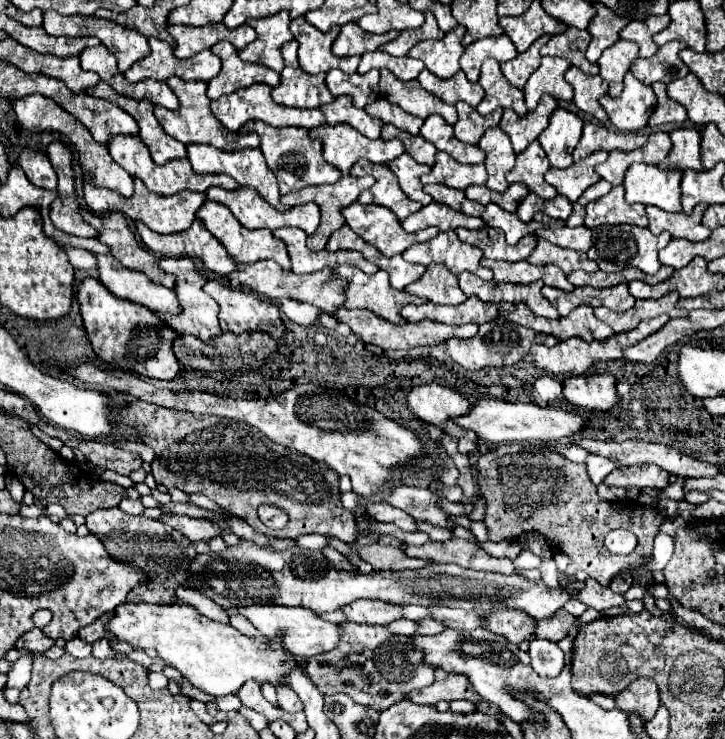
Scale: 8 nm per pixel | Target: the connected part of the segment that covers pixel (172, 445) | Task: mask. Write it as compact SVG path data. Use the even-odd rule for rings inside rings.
M142 400L130 402L118 424L134 426L142 442L156 452L156 460L152 462L156 484L176 486L188 494L206 494L218 506L248 522L256 532L276 538L324 534L348 544L354 544L360 536L356 516L340 502L340 476L326 464L272 442L248 424L222 416L162 408ZM264 502L288 512L290 522L286 528L270 530L258 520L256 508Z

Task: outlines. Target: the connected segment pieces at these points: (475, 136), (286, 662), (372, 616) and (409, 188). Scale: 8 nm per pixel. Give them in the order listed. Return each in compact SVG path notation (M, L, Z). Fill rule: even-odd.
M458 102L456 110L458 110L458 122L454 124L454 136L464 144L476 144L486 132L484 116L480 116L476 108L468 106L466 102Z
M124 602L116 608L116 616L106 624L106 628L120 640L130 642L134 648L156 648L158 656L166 664L176 668L184 678L190 680L190 684L210 696L236 694L248 680L258 684L270 682L274 686L288 684L286 676L290 668L304 668L304 662L296 662L296 656L284 648L284 632L264 640L244 636L230 624L214 622L188 604L160 606L146 602Z
M356 600L344 608L344 614L350 622L364 622L364 624L390 624L402 618L402 606L394 606L388 602L376 600Z
M406 152L402 156L398 156L396 160L392 160L388 166L396 174L396 178L400 182L400 188L404 190L404 194L410 200L420 202L422 206L428 206L432 202L432 198L428 194L424 194L422 182L420 182L420 176L422 174L428 174L430 172L430 166L420 164L420 162L414 162Z

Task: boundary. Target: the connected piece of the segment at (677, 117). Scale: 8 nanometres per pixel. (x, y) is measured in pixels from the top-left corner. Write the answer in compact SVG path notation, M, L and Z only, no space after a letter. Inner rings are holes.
M654 82L652 88L654 88L656 96L658 96L658 104L656 104L654 114L650 116L648 126L650 126L650 128L656 128L656 126L660 126L660 124L670 124L670 122L684 124L684 122L688 120L688 114L686 114L686 110L682 108L682 104L678 104L676 100L672 100L672 98L666 94L666 84L664 84L664 82Z

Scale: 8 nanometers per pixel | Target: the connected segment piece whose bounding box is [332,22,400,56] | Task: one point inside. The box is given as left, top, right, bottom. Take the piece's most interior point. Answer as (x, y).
(351, 41)

